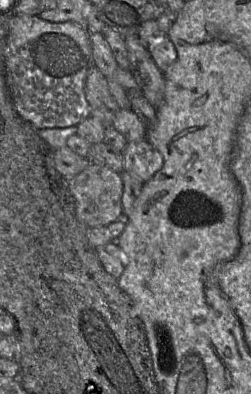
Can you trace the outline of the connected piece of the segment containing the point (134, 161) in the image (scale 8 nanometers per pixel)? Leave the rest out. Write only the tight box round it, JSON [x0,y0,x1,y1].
[123,141,163,183]

